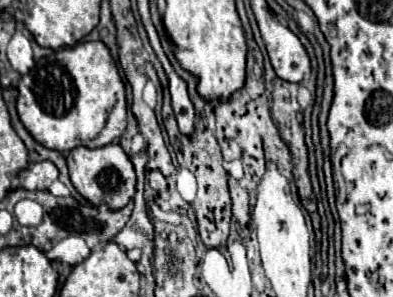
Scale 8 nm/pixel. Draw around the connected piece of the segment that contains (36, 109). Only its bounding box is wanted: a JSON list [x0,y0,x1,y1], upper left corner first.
[17,42,127,152]

